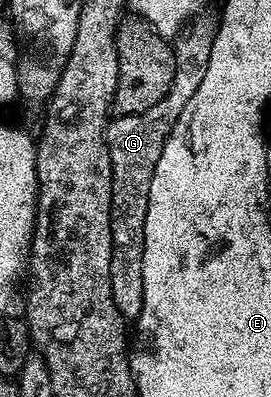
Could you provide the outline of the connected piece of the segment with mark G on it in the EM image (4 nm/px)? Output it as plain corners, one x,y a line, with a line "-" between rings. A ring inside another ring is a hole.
195,21
174,40
175,76
173,85
153,109
145,109
140,115
119,115
107,125
107,144
113,169
113,201
111,202
111,288
117,309
128,321
138,320
143,308
143,238
145,237
145,213
149,205
149,181
153,181
153,169
165,149
165,141
181,117
181,109
197,93
201,77
209,65
211,43
215,40
216,28

